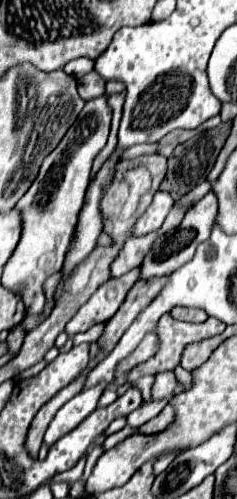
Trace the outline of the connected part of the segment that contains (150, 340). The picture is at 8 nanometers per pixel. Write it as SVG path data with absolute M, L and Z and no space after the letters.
M147 333L147 335L145 335L145 339L139 343L139 347L137 347L137 349L127 357L127 359L123 359L123 363L119 363L115 385L123 385L123 383L125 383L125 377L123 377L123 375L125 375L125 371L129 371L129 369L131 369L131 367L135 367L137 363L141 363L141 361L149 359L151 355L155 355L157 345L159 345L159 341L157 341L155 333Z

